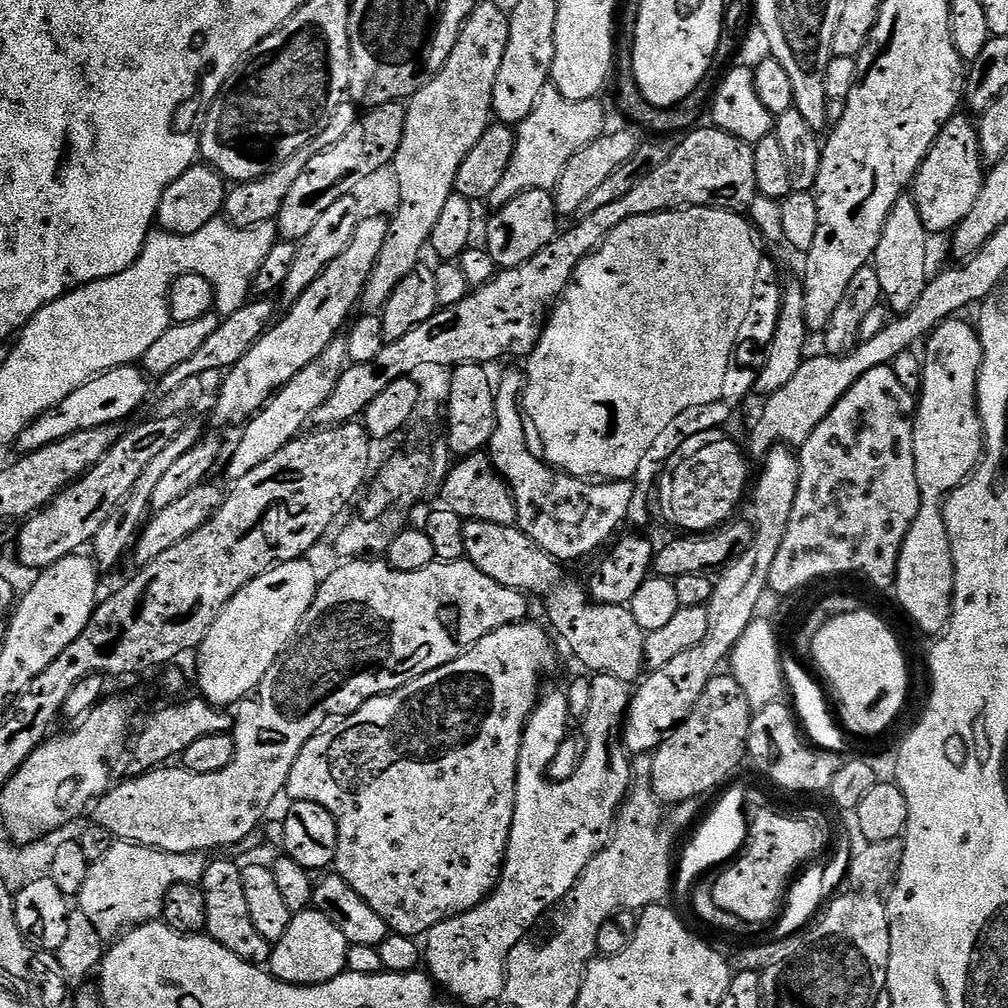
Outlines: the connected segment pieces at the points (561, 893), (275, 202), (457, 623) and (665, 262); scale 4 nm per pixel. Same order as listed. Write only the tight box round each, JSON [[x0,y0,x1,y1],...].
[[422,674,633,1004],[223,102,358,228],[90,558,529,854],[522,210,781,482]]

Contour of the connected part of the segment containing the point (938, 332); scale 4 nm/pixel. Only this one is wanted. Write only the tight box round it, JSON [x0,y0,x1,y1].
[896,318,984,638]

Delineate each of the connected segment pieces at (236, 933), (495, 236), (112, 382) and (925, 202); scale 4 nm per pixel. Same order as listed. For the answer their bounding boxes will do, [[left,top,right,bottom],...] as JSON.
[[202,859,274,965],[486,188,558,269],[18,364,149,453],[910,114,986,234]]

